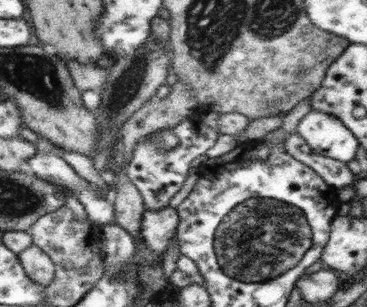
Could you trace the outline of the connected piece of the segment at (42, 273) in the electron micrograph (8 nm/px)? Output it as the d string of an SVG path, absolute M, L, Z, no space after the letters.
M36 245L29 246L28 249L23 250L18 257L20 258L20 263L26 275L28 275L34 283L40 283L42 287L47 287L53 280L55 274L54 262L48 254L42 251L41 247Z

